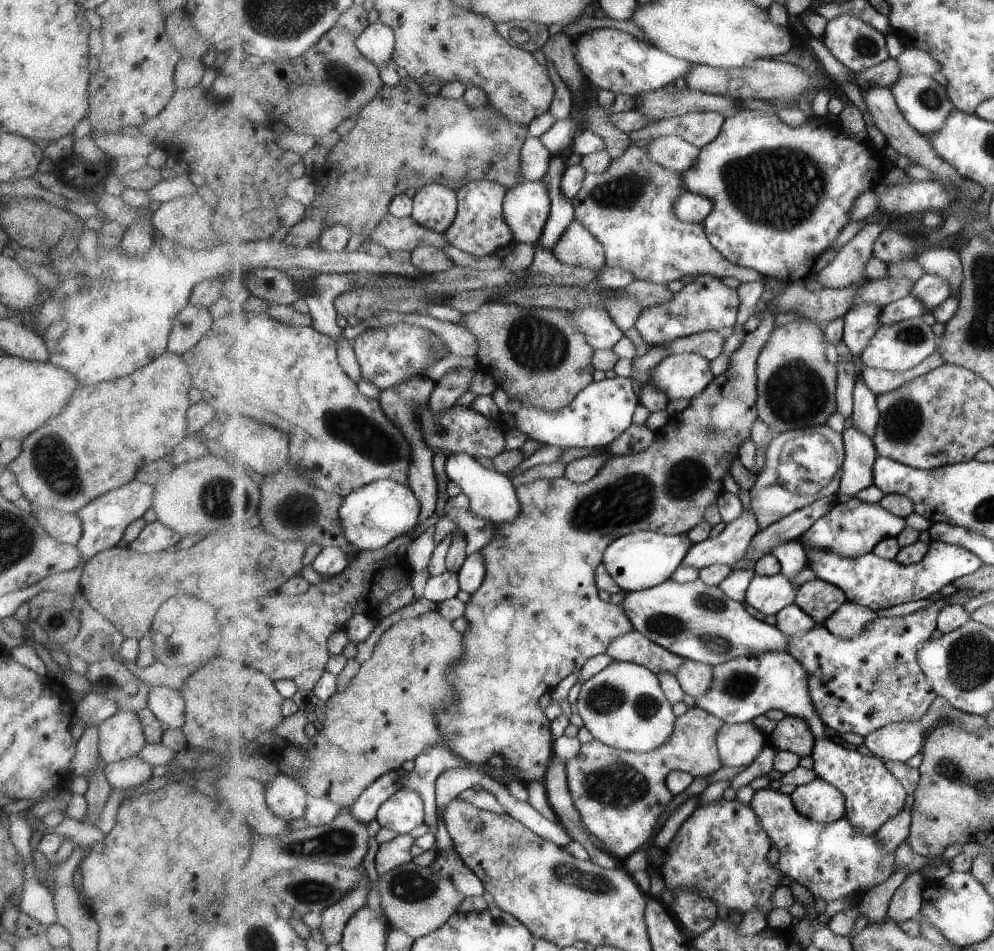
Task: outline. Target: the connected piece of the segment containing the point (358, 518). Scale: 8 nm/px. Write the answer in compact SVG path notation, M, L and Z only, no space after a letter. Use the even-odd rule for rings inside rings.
M382 479L344 497L340 509L345 536L358 551L379 550L403 534L409 534L421 518L421 500L408 484Z

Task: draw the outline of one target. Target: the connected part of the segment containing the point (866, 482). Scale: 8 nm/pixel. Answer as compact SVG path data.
M854 423L844 431L846 458L844 476L837 495L855 497L859 492L874 485L873 466L880 456L875 442Z

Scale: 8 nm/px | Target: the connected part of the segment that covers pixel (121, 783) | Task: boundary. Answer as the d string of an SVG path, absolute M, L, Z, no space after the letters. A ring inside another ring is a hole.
M134 755L118 762L105 763L104 776L113 790L131 789L150 779L151 768L147 762Z

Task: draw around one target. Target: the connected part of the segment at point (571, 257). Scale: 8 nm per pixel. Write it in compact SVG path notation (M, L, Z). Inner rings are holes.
M575 218L573 222L571 222L571 226L569 226L569 229L563 234L561 241L557 242L554 254L559 262L570 268L571 273L577 267L597 271L607 266L605 246L603 246L601 240L589 230L587 224L581 222L579 218Z

